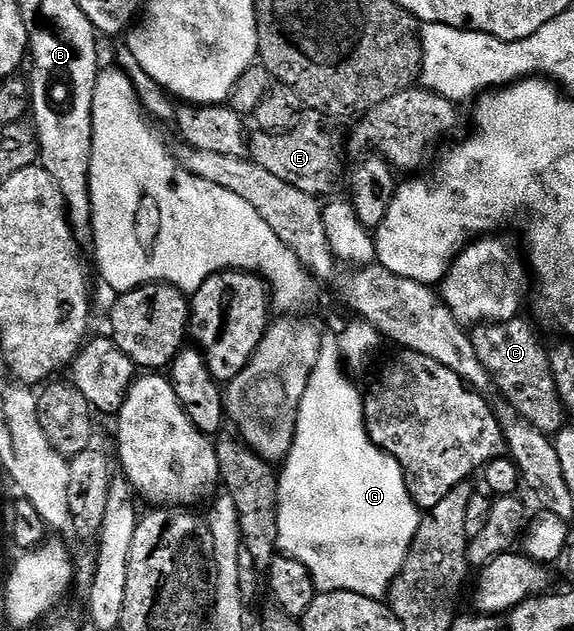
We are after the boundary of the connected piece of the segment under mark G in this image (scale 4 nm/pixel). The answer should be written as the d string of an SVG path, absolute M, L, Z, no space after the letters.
M322 344L307 391L303 391L293 446L283 462L285 470L279 473L276 548L307 569L318 593L355 591L381 599L401 573L423 513L407 491L397 460L370 441L365 430L362 390L347 381L341 369L338 346Z

